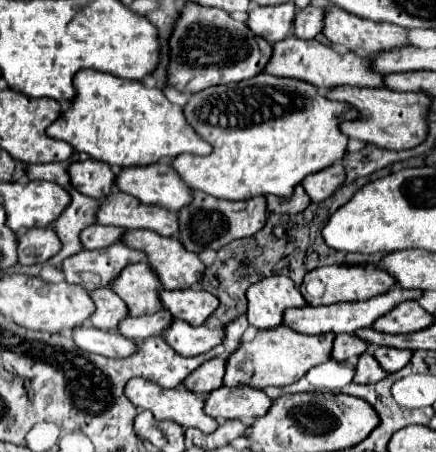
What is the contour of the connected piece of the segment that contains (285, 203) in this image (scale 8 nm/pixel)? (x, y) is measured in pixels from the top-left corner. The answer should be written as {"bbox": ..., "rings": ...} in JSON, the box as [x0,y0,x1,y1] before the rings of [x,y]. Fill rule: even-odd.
{"bbox":[267,185,311,213],"rings":[[[299,185],[299,187],[295,187],[293,195],[287,199],[267,195],[267,203],[269,203],[269,211],[275,211],[275,213],[301,213],[311,203],[311,199],[305,193],[303,185]]]}

